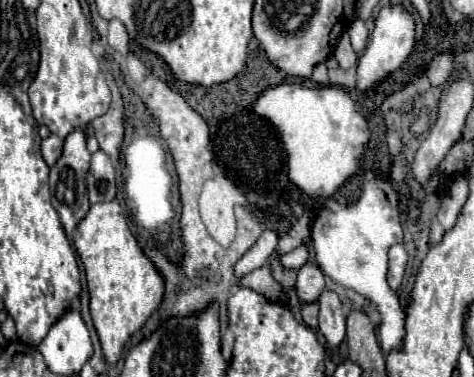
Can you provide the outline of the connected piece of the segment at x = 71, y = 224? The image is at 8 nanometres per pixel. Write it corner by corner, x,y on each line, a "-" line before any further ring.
76,129
64,139
64,151
56,165
50,169
50,191
52,191
52,205
56,207
60,221
64,225
64,231
68,237
72,237
76,225
80,219
88,213
88,191
86,191
86,173
90,165
90,153
86,149
86,131

